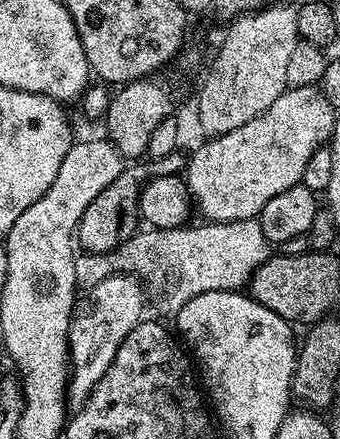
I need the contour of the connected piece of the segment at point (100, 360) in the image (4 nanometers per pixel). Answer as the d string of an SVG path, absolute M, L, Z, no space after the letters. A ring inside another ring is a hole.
M129 274L105 278L86 291L73 309L69 326L67 404L70 409L78 410L84 406L103 374L107 374L107 366L115 362L115 354L119 346L123 346L123 338L127 338L127 334L131 334L146 315L145 292L133 280L136 279Z

